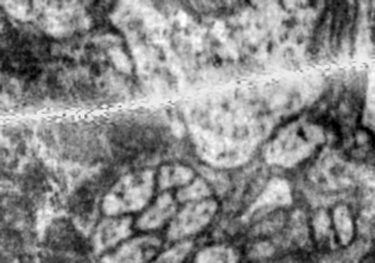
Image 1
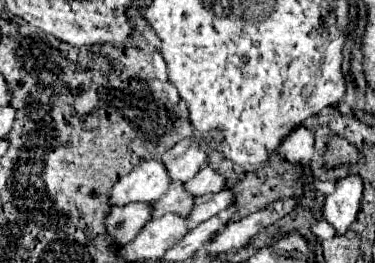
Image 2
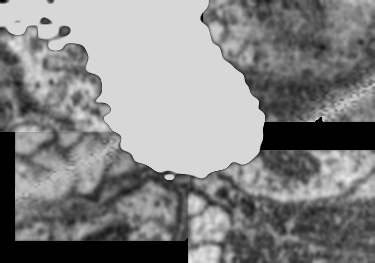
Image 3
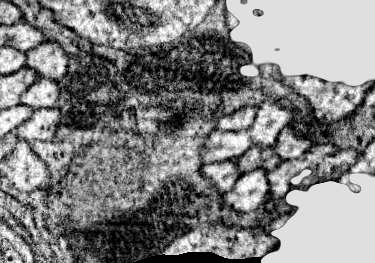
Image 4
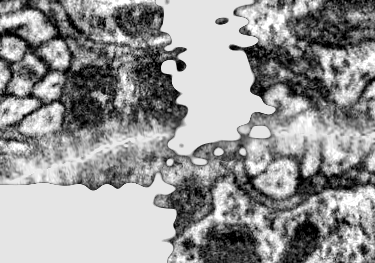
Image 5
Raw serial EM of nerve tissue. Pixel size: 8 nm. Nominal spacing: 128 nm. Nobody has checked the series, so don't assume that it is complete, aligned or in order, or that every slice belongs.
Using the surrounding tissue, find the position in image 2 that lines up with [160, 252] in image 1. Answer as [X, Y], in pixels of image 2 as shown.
[152, 254]

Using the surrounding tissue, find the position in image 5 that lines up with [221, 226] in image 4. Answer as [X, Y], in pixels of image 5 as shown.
[232, 224]

